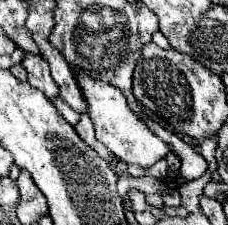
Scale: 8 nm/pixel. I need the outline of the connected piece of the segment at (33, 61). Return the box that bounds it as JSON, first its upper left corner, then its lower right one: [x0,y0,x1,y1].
[22,53,58,99]

